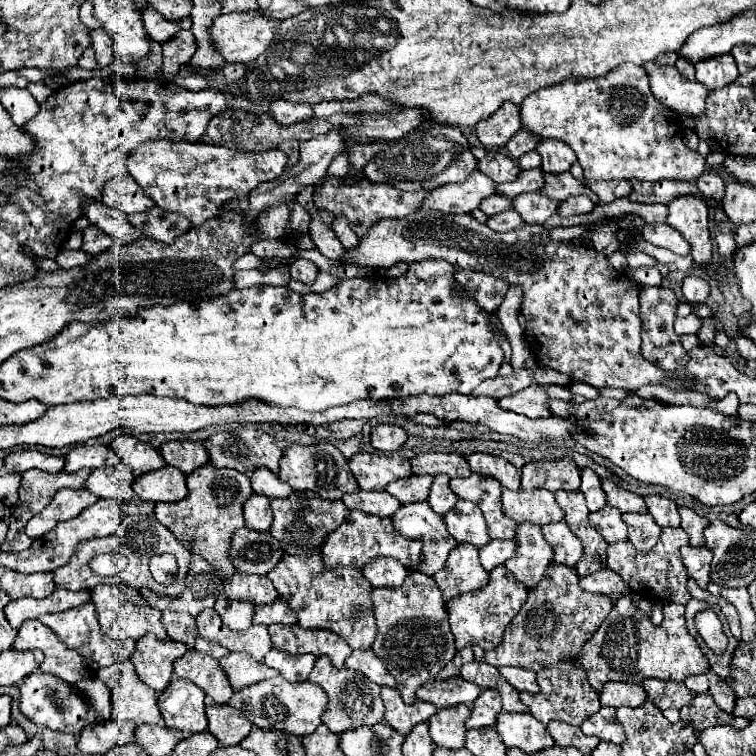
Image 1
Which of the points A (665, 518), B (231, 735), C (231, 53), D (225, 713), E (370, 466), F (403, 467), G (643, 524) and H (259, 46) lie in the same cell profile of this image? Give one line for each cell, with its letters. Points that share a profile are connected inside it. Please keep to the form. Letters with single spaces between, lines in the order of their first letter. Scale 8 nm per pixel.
A
B D
C H
E F
G

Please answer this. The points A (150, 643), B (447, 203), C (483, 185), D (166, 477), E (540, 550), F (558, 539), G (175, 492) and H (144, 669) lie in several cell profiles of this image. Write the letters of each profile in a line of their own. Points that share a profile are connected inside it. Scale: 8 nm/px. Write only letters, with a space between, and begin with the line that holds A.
A H
B C
D G
E
F

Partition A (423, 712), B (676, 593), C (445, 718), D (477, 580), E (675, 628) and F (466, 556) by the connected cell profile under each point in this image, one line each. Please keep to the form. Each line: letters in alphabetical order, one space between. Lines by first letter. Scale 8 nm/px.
A
B
C
D F
E

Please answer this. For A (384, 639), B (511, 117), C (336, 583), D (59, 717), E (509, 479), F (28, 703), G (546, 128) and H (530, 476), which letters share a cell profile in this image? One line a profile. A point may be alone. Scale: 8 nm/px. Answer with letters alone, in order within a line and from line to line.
A
B
C
D F
E
G
H

